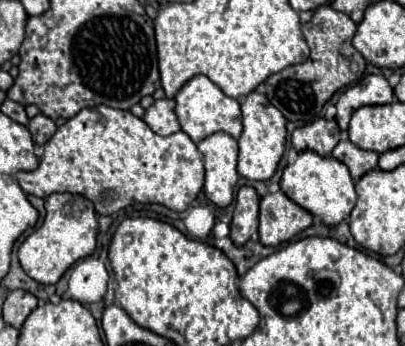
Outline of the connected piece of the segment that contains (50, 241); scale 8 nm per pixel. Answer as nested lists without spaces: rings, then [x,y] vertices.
[[[53,193],[45,199],[45,221],[19,247],[23,271],[37,283],[57,283],[61,275],[79,259],[89,257],[97,243],[97,215],[93,203],[83,195]]]

